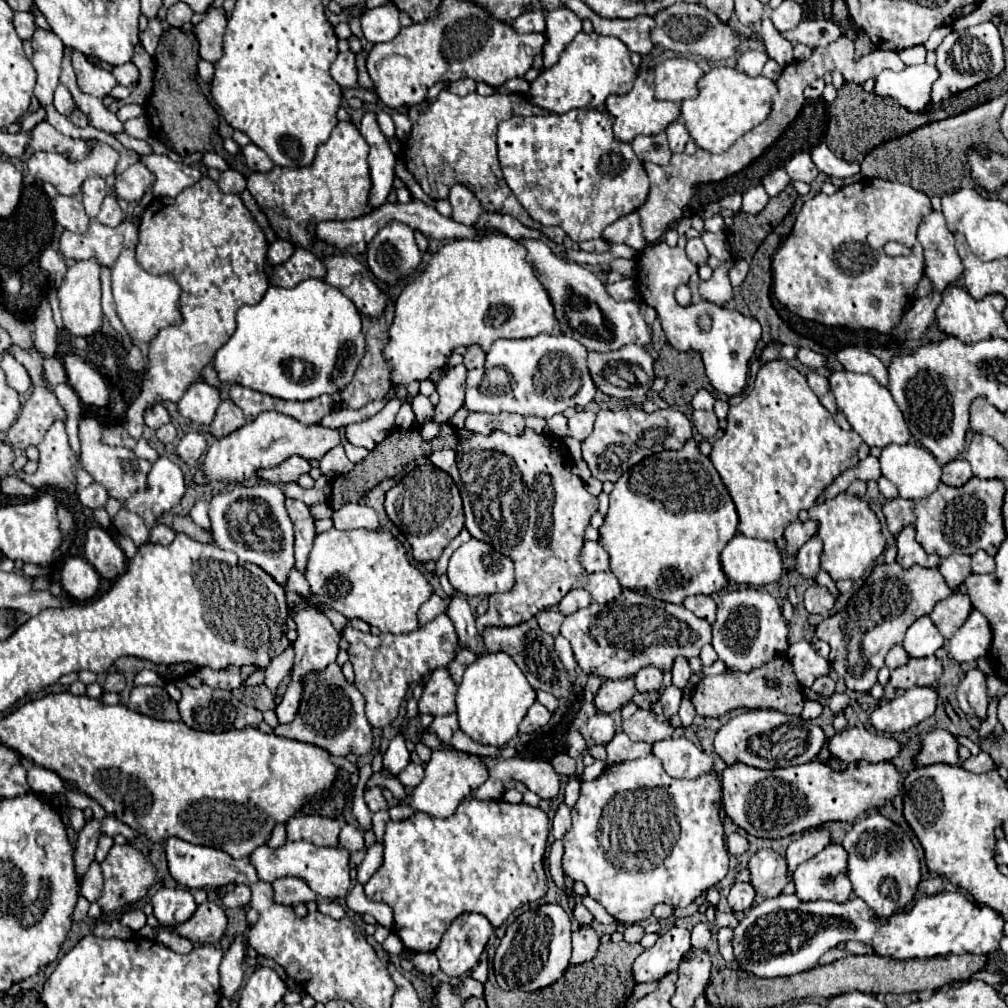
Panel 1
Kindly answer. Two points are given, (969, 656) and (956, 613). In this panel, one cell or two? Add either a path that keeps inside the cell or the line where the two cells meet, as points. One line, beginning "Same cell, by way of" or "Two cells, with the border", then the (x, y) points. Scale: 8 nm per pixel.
Two cells, with the border (947, 641), (952, 636), (954, 636), (954, 634), (962, 627), (962, 624), (966, 622), (967, 617), (970, 615), (971, 609), (973, 608)

